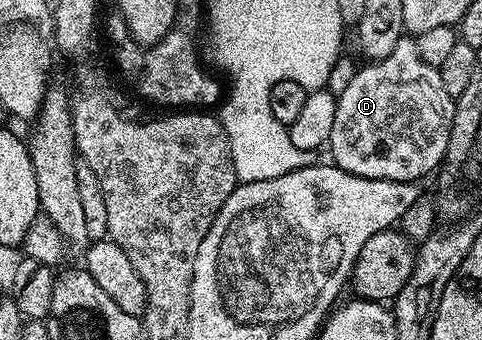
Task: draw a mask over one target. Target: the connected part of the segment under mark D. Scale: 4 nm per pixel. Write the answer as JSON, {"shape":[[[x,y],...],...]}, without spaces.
{"shape":[[[404,37],[397,41],[397,45],[393,45],[393,53],[389,53],[389,57],[377,59],[366,64],[347,84],[340,90],[337,95],[337,114],[333,117],[333,133],[329,144],[329,152],[331,151],[330,162],[334,166],[340,167],[343,171],[348,171],[354,175],[361,177],[369,177],[370,179],[384,179],[385,181],[416,181],[422,180],[422,175],[427,175],[436,170],[443,162],[443,154],[447,151],[449,145],[449,133],[453,129],[453,117],[455,116],[455,99],[447,90],[441,81],[441,73],[438,67],[429,65],[429,61],[425,61],[425,57],[421,57],[421,53],[417,49],[415,39]]]}

